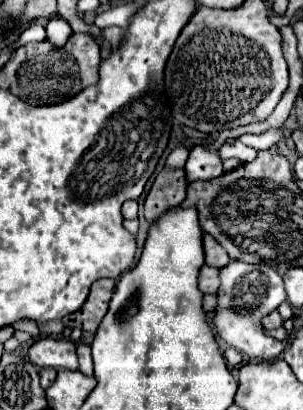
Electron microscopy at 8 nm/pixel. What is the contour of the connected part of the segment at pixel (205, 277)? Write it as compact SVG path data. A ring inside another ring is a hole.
M213 266L201 268L199 290L203 294L217 294L217 290L219 290L219 268L213 268Z

